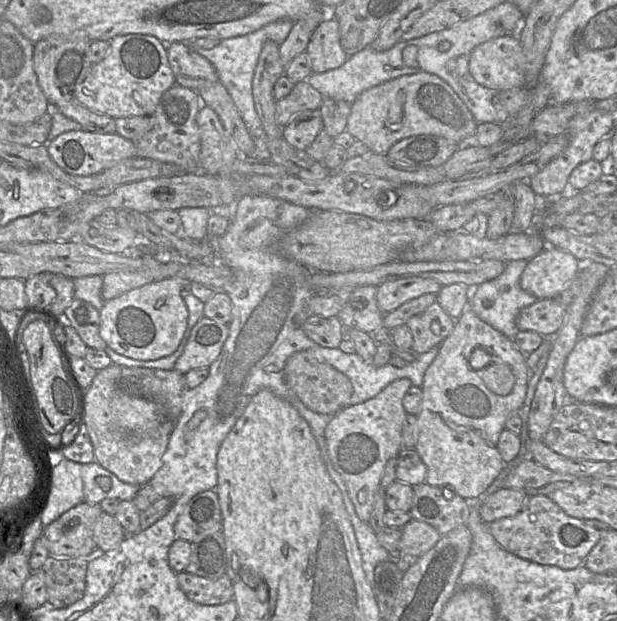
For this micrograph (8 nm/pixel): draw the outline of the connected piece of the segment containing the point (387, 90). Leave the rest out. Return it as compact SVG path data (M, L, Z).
M427 72L403 75L362 92L353 103L346 131L363 142L372 153L387 154L396 142L414 135L427 134L444 137L464 147L474 140L478 123L455 91L440 77Z

